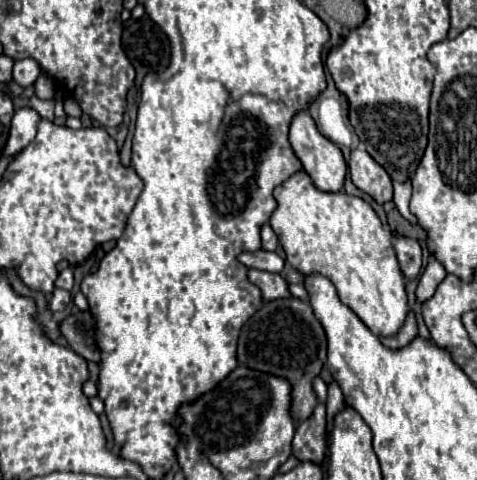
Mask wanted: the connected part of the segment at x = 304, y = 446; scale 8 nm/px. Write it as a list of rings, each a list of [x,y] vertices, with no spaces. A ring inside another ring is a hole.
[[[319,402],[307,420],[301,420],[293,438],[293,456],[297,460],[311,460],[323,464],[327,450],[325,442],[325,404]]]

